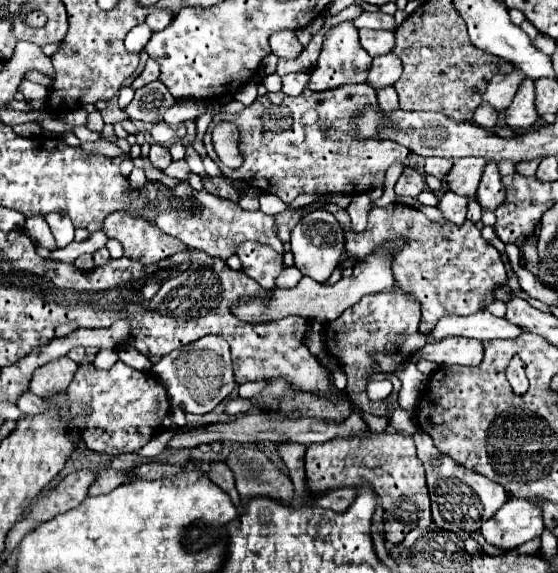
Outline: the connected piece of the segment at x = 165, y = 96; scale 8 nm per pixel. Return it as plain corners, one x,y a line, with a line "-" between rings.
157,79
135,91
135,99
129,103
125,113
131,119
139,119
145,123
159,123
163,121
163,115
171,105
175,105
175,97

